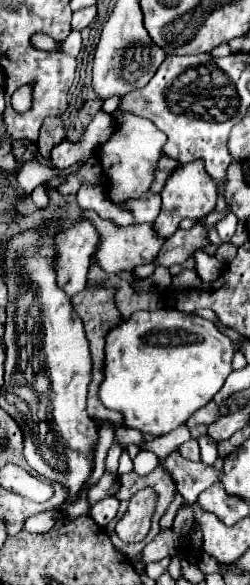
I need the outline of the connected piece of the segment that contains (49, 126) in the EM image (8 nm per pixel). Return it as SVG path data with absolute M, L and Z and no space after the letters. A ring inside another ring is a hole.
M50 116L44 120L42 128L40 128L40 138L38 138L38 148L40 148L40 156L48 160L50 150L62 142L66 138L64 132L64 122L58 116Z

